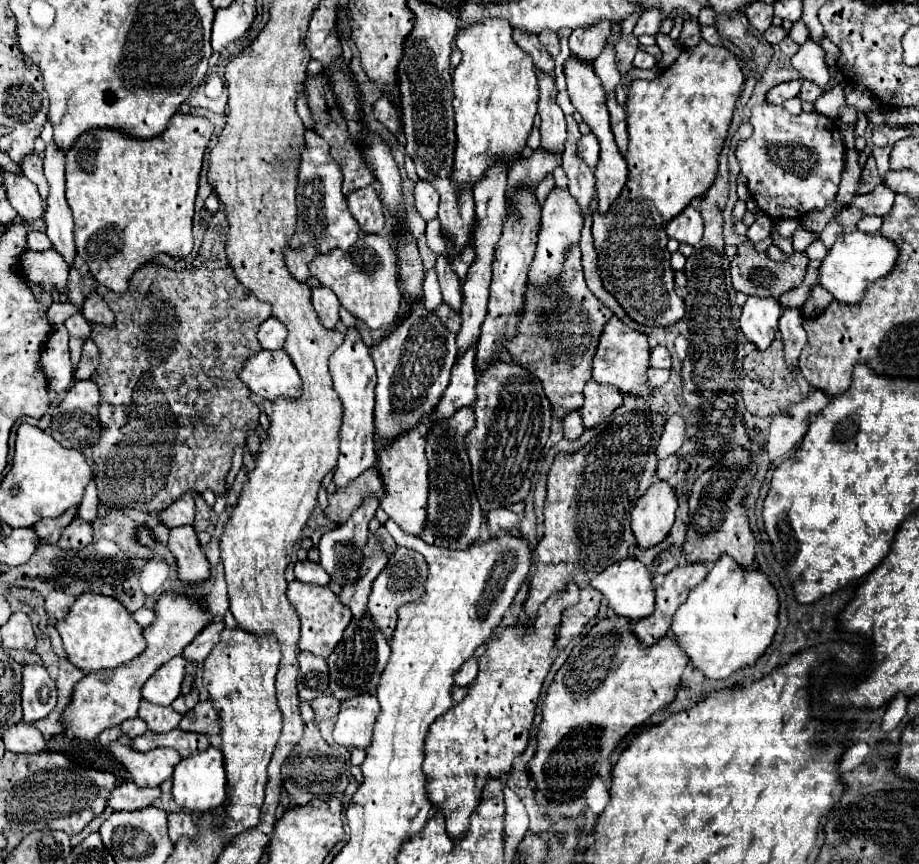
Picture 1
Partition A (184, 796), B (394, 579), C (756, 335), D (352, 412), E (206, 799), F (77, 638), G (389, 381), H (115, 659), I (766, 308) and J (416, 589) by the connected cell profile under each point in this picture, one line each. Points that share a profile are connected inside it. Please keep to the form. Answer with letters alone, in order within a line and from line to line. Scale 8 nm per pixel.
A E
B J
C I
D
F H
G

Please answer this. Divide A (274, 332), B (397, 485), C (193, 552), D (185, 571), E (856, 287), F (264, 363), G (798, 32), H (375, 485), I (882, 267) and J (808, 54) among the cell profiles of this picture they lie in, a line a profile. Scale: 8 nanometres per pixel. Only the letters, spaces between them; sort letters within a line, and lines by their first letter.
A
B
C D
E I
F
G
H
J

